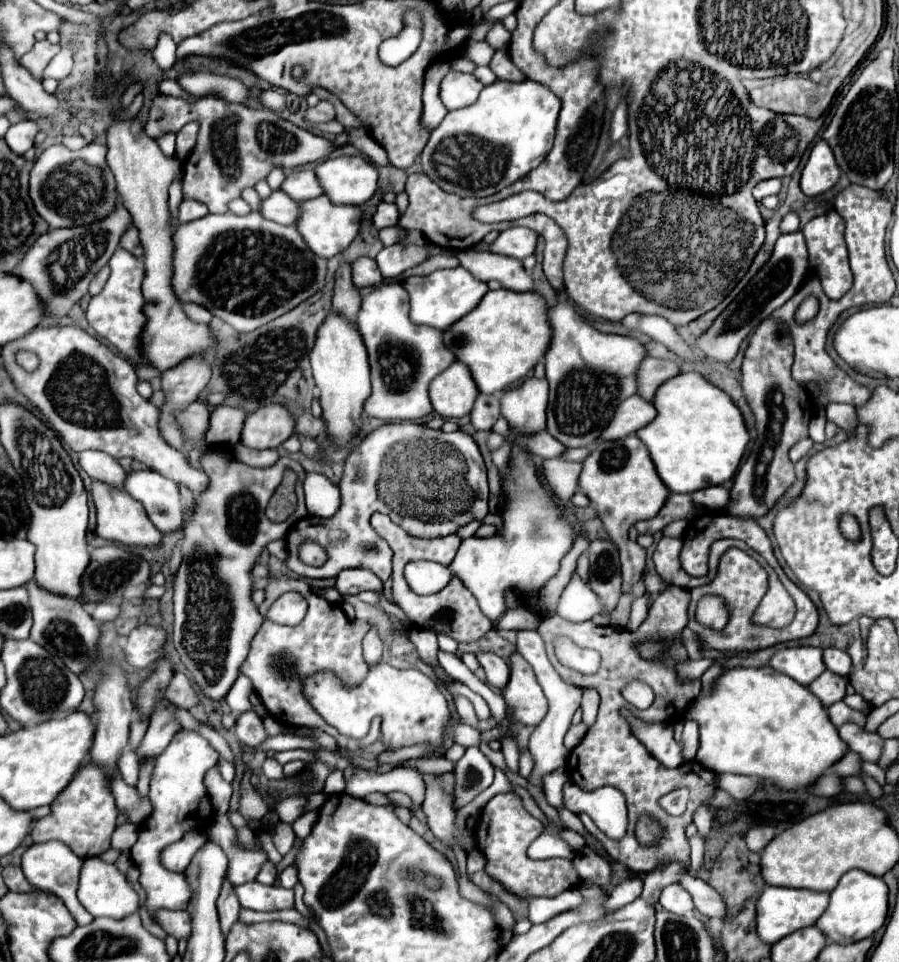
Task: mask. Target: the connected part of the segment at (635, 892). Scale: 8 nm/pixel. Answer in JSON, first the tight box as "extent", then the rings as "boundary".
{"extent":[604,878,642,912],"boundary":[[[640,878],[626,880],[626,882],[618,884],[612,890],[612,894],[610,894],[610,898],[608,898],[608,902],[604,906],[610,908],[610,912],[614,912],[614,910],[618,910],[618,908],[634,902],[640,896],[640,892],[642,892],[642,880]]]}

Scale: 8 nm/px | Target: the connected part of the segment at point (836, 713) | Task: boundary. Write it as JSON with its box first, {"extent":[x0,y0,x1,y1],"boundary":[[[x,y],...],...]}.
{"extent":[828,702,866,726],"boundary":[[[834,702],[834,704],[828,708],[828,716],[830,716],[830,720],[832,720],[836,726],[842,726],[844,722],[856,722],[856,724],[860,724],[860,726],[866,724],[866,714],[848,708],[844,702]]]}

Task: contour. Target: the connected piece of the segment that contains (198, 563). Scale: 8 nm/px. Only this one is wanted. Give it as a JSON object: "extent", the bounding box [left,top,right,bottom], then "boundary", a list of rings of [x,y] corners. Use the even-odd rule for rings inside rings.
{"extent":[174,448,306,700],"boundary":[[[208,448],[200,456],[200,466],[208,476],[208,488],[196,496],[192,516],[184,524],[184,538],[180,542],[182,546],[182,564],[178,566],[174,574],[174,646],[190,670],[194,682],[198,688],[208,694],[212,700],[222,700],[226,692],[232,688],[240,674],[240,666],[246,660],[250,652],[250,642],[258,628],[262,626],[264,618],[260,616],[258,608],[252,602],[252,566],[260,552],[272,542],[280,540],[286,536],[288,528],[302,520],[306,516],[306,506],[304,506],[304,490],[302,490],[302,480],[306,476],[306,470],[292,458],[282,456],[274,466],[270,468],[252,468],[232,456],[224,448]],[[286,468],[292,468],[298,474],[298,484],[296,484],[296,494],[298,494],[298,506],[296,512],[286,520],[286,522],[270,522],[264,514],[266,504],[278,484],[282,482],[282,474]]]}

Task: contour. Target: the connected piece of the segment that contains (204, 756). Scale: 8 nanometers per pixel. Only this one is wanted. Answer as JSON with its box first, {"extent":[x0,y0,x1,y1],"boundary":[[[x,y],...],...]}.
{"extent":[130,730,218,918],"boundary":[[[180,730],[168,748],[156,758],[156,768],[150,782],[150,800],[154,806],[154,814],[150,814],[144,824],[140,824],[138,842],[132,846],[130,856],[132,862],[140,870],[140,886],[146,892],[146,910],[154,918],[154,914],[162,908],[166,910],[186,910],[188,902],[192,898],[192,890],[186,878],[186,872],[172,872],[162,866],[160,852],[178,842],[186,832],[190,830],[206,830],[206,826],[212,822],[212,802],[208,796],[208,790],[204,786],[204,774],[218,762],[218,752],[196,732]]]}

